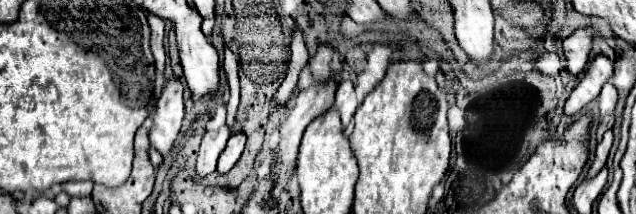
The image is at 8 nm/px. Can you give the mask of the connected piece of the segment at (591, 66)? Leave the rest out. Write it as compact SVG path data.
M598 54L592 62L586 64L586 74L566 100L564 112L568 116L580 112L588 102L592 102L600 94L602 86L608 82L610 76L612 76L612 62L604 54Z

